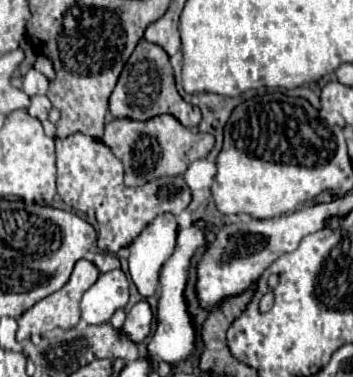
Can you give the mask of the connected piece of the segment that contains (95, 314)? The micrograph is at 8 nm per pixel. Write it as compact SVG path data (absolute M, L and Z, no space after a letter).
M122 270L100 274L100 278L84 292L80 302L82 320L88 324L104 324L112 314L128 304L130 282Z

